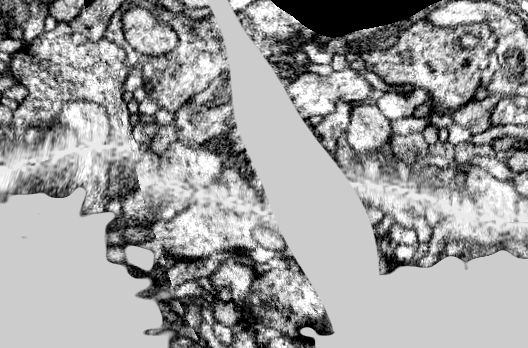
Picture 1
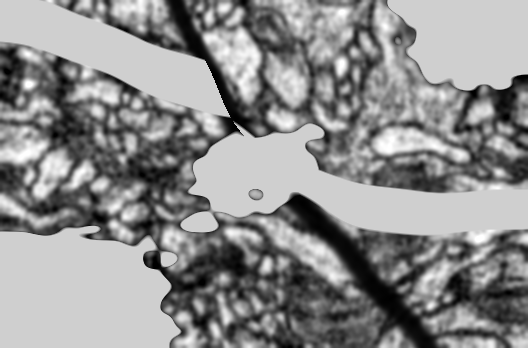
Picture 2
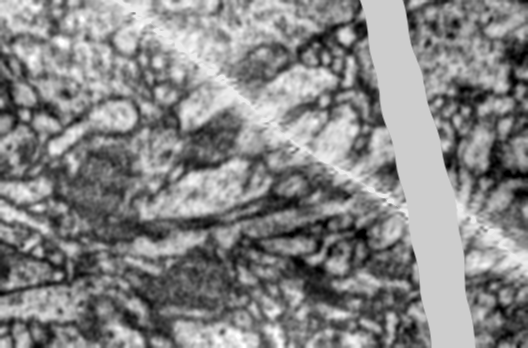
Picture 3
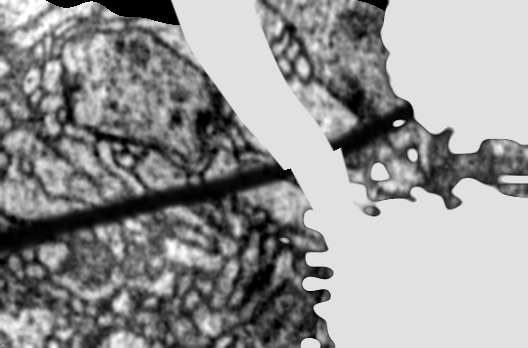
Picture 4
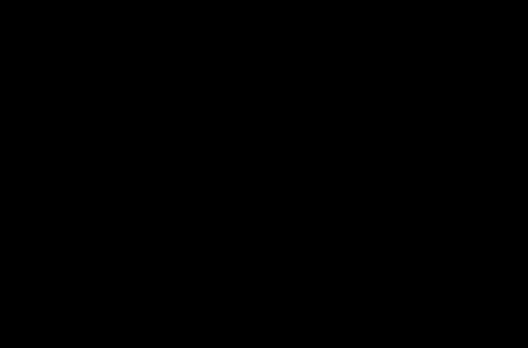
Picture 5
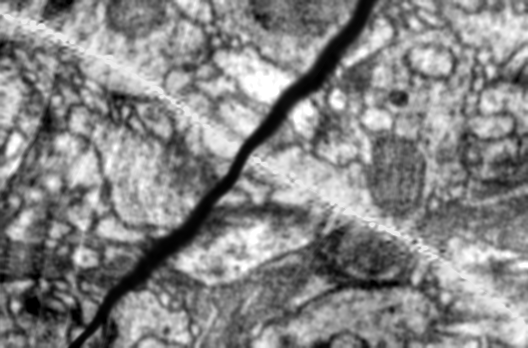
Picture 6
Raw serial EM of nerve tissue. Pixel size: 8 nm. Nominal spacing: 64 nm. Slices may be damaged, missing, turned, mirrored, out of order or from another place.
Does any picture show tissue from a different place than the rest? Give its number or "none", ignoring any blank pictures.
none

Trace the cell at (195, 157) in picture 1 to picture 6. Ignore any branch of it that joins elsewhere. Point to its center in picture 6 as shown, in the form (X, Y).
(304, 115)

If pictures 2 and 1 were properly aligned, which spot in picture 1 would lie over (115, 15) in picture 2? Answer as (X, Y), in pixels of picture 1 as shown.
(470, 100)

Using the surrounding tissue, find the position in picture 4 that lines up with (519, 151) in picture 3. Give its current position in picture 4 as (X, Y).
(56, 178)

